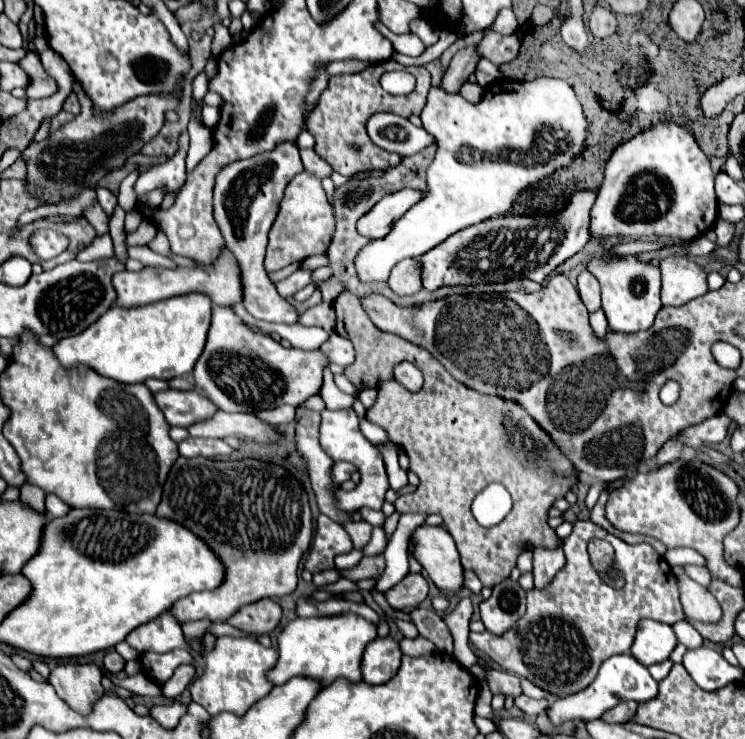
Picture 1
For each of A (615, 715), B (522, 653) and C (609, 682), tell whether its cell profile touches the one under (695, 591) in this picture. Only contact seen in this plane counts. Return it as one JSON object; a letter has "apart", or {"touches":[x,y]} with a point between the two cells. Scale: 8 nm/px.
{"A":"apart","B":{"touches":[678,591]},"C":"apart"}

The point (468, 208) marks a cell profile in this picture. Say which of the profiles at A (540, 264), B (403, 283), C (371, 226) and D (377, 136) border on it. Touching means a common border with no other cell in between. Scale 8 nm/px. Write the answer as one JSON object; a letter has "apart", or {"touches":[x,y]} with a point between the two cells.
{"A":{"touches":[458,231]},"B":{"touches":[395,265]},"C":{"touches":[399,218]},"D":{"touches":[429,133]}}

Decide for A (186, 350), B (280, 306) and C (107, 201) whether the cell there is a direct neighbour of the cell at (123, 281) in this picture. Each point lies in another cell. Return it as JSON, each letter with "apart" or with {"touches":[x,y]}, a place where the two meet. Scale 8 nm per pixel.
{"A":{"touches":[166,298]},"B":{"touches":[240,271]},"C":"apart"}

